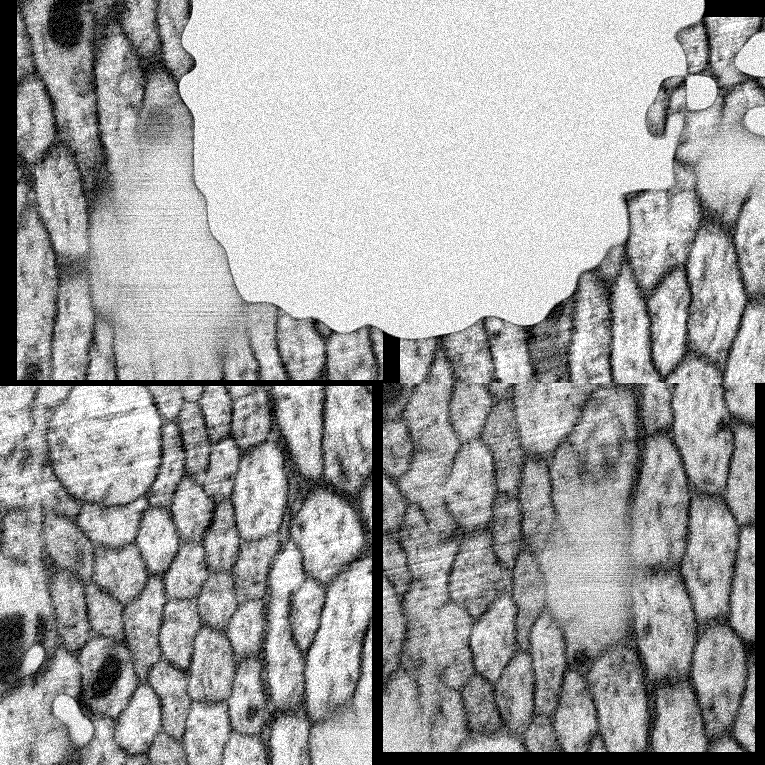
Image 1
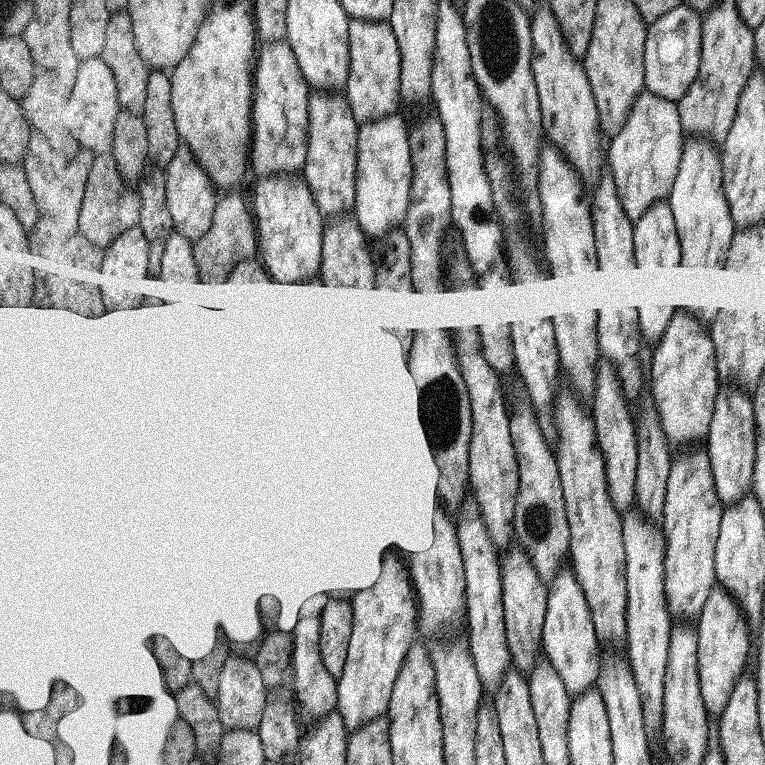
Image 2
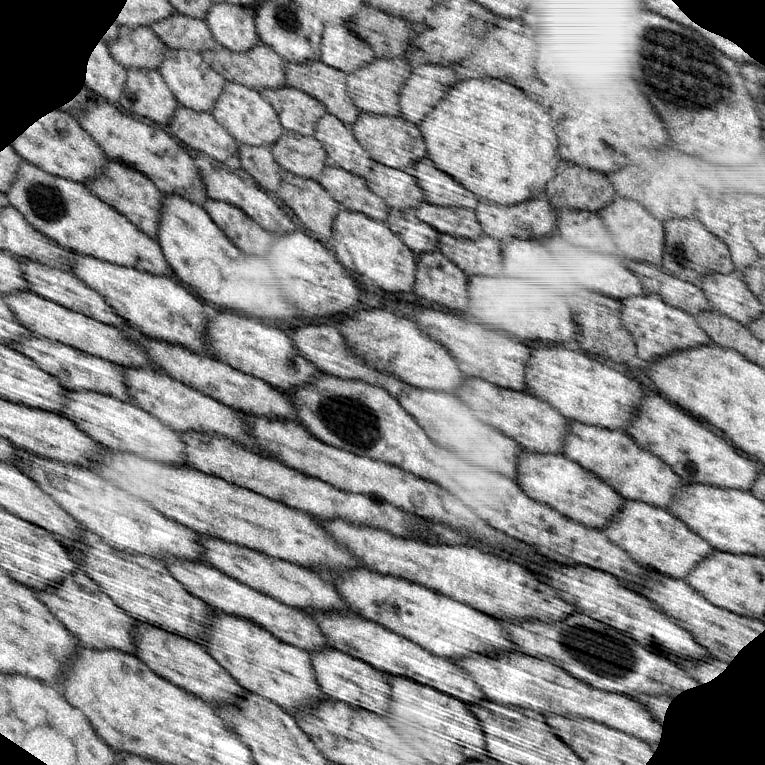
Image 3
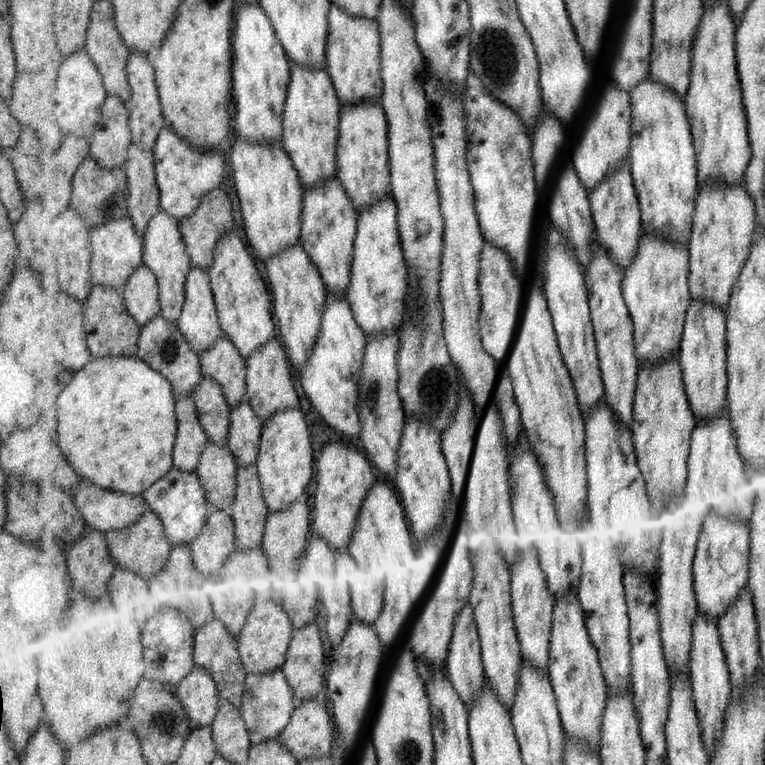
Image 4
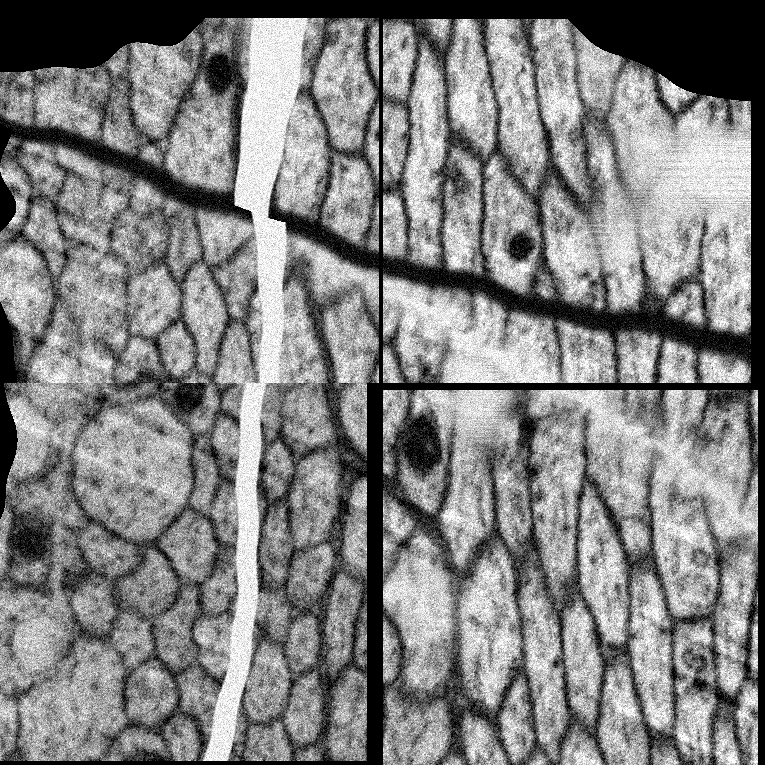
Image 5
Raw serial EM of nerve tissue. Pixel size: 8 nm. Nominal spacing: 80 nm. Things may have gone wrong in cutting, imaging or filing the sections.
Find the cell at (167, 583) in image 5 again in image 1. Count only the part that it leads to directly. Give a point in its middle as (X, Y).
(124, 574)

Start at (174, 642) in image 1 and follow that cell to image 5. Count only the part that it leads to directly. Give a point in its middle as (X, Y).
(220, 638)

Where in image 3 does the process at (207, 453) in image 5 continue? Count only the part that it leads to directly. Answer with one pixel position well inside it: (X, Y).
(440, 191)

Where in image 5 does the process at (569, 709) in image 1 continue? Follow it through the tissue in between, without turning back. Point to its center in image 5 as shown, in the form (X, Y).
(235, 375)

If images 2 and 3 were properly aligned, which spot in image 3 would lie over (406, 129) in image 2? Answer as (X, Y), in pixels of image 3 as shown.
(572, 526)

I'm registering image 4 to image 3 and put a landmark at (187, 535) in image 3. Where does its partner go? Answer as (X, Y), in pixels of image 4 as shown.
(593, 458)

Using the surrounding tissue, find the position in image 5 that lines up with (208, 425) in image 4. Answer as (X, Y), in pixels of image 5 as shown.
(224, 473)

